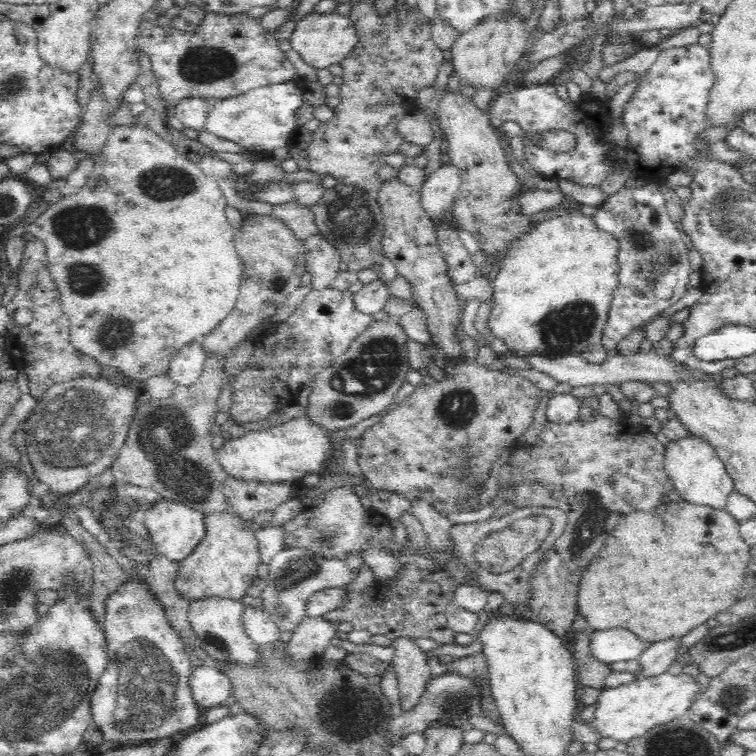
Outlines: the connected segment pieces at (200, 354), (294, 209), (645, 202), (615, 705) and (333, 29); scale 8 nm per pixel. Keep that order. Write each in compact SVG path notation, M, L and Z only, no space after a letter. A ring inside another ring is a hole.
M190 342L190 344L178 348L178 352L170 358L166 374L177 385L194 382L202 372L208 356L207 350L204 350L204 346L200 342Z
M289 201L273 206L277 214L296 234L308 239L317 232L315 216L310 207L297 201Z
M660 182L640 188L623 187L612 195L593 215L598 226L616 234L621 242L622 272L614 291L601 343L606 347L606 359L618 355L618 344L636 328L644 326L654 316L662 314L687 294L690 268L689 250L680 239L680 229L666 211Z
M667 672L659 676L640 677L621 686L605 687L594 704L592 722L588 725L600 740L610 738L618 744L628 744L645 736L655 726L685 716L705 683L706 680L703 680L698 686L688 675Z
M310 12L297 19L295 29L289 39L292 49L300 54L302 60L312 68L328 68L333 64L341 64L357 45L358 35L348 17L338 13Z

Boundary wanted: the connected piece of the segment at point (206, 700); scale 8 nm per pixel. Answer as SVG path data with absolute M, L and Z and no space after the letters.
M215 666L194 667L189 684L193 697L202 708L223 705L226 698L233 694L229 677Z

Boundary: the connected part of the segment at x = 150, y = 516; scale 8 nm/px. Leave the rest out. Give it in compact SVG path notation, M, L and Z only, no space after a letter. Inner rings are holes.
M162 498L146 508L142 518L144 526L151 534L154 550L171 561L181 561L189 554L192 554L195 546L198 546L198 543L206 534L203 512L192 510L192 508L181 502L171 501L166 498Z

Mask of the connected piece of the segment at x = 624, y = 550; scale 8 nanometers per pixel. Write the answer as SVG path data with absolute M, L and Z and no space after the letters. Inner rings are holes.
M686 501L679 503L671 502L669 505L662 503L652 512L636 512L629 514L628 517L621 518L616 530L606 539L605 545L600 549L598 558L594 558L594 562L582 572L582 578L580 578L577 606L580 615L584 617L584 620L589 625L589 631L600 632L602 630L609 630L610 628L626 628L626 630L634 632L640 640L650 643L659 642L668 638L680 639L687 635L692 628L695 629L696 626L706 623L708 618L717 616L718 612L730 609L737 602L745 587L746 566L750 558L749 552L751 549L748 543L740 537L738 524L739 521L728 511L711 509L709 506L691 505Z

